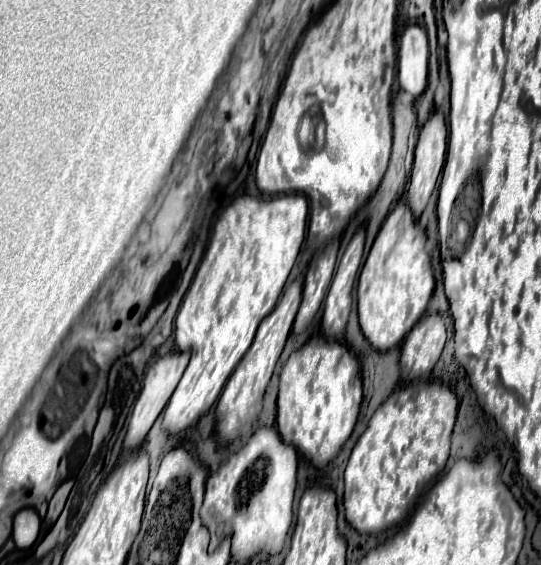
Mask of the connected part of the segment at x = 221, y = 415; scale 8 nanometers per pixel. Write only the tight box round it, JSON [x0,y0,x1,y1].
[217,277,303,443]

